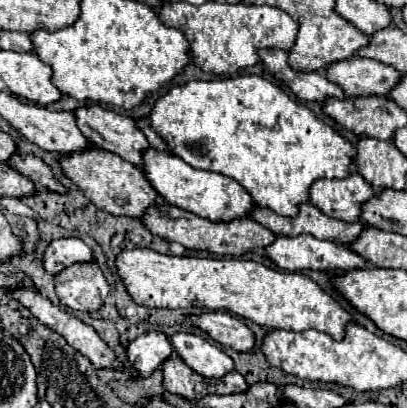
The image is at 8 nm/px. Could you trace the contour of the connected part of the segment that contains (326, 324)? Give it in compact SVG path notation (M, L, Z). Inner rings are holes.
M131 248L121 250L115 258L117 274L123 280L123 286L127 288L129 296L149 308L207 308L207 310L227 310L231 314L237 314L241 318L253 320L255 324L273 330L319 330L327 332L333 338L343 336L345 324L351 320L351 316L329 296L325 294L311 278L295 272L277 272L263 264L257 264L253 260L241 260L241 258L195 258L195 256L167 256L159 254L149 248Z

